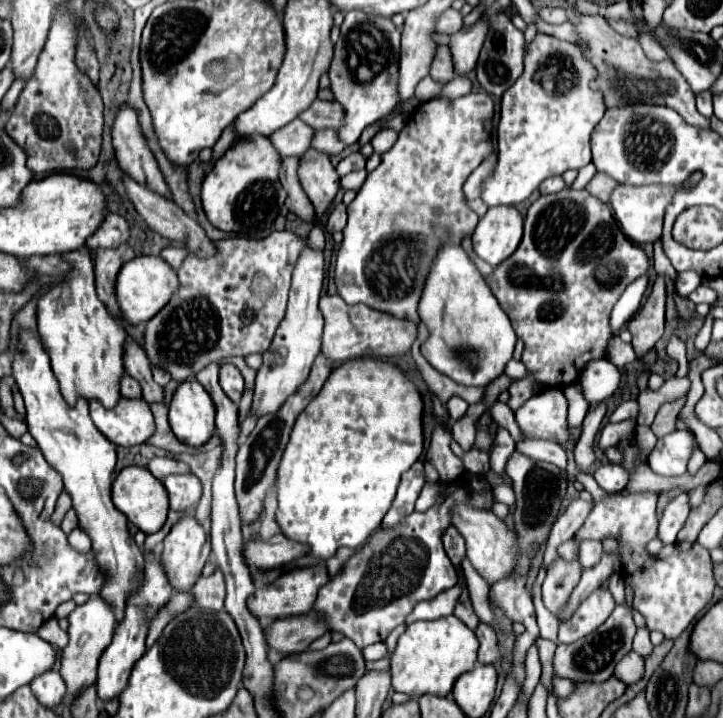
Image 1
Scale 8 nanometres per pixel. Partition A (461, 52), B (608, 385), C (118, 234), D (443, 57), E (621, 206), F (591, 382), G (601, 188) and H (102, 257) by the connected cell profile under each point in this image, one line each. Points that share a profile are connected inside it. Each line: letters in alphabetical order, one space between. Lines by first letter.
A
B F
C
D
E
G
H

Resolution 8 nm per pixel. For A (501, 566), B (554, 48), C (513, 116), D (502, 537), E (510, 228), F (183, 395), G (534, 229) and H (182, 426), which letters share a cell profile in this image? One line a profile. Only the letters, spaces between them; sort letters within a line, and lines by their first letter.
A D
B C
E
F H
G

